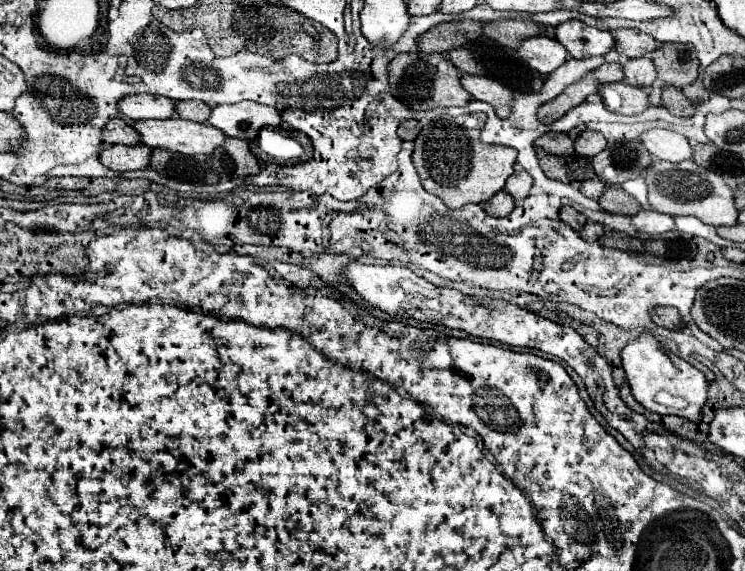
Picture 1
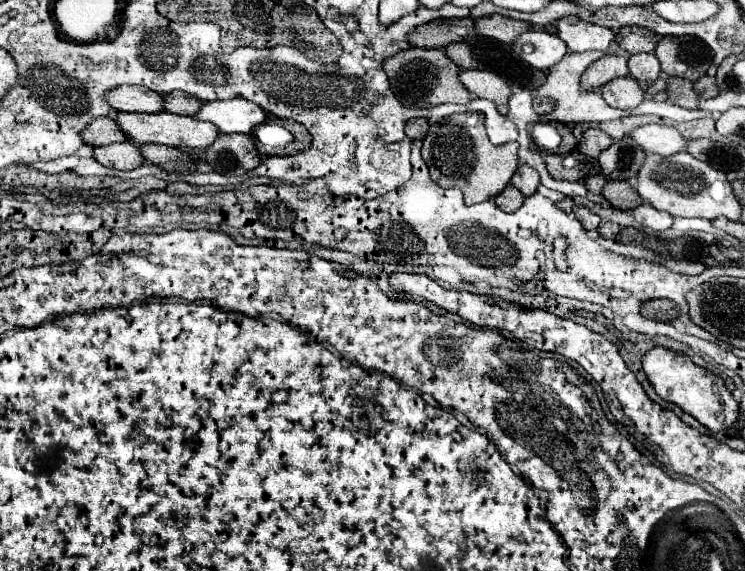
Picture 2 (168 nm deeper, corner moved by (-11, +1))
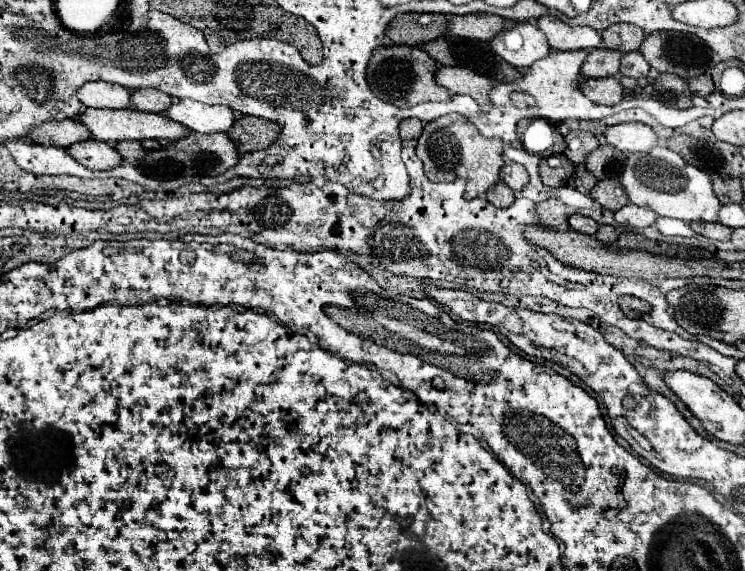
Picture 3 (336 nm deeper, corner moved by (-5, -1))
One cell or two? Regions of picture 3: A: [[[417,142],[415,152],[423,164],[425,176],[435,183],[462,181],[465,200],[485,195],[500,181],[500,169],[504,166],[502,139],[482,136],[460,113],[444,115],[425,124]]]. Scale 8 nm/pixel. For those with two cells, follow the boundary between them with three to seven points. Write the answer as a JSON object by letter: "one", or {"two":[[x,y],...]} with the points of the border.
{"A":"one"}

